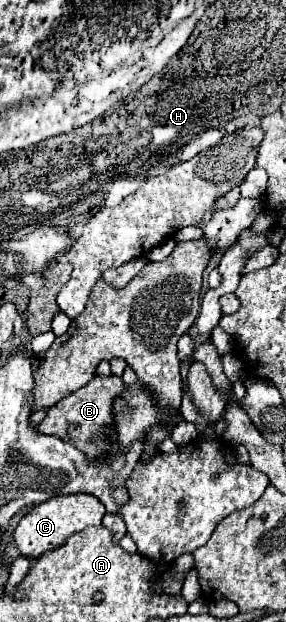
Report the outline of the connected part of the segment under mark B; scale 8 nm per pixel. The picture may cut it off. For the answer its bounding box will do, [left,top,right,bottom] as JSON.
[38,375,124,461]

